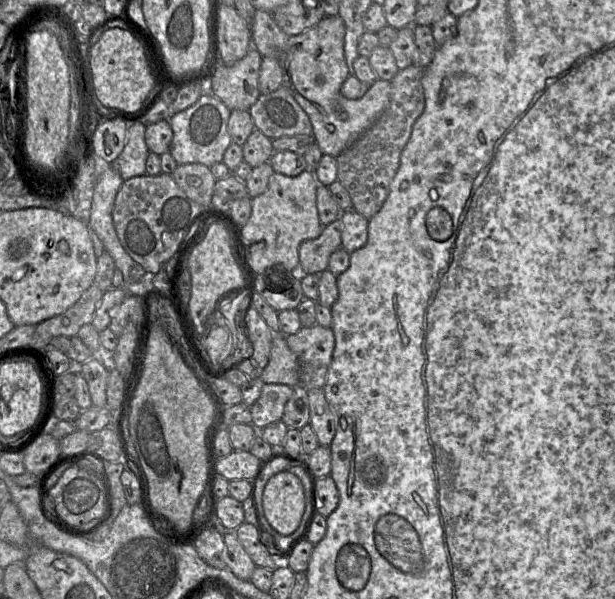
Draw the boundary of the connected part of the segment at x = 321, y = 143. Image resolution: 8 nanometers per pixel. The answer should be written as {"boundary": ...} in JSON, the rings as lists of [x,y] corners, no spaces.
{"boundary":[[[325,16],[317,25],[301,34],[290,36],[285,50],[277,58],[283,69],[283,86],[289,89],[309,116],[312,134],[323,154],[333,157],[339,156],[353,145],[376,122],[390,101],[390,81],[382,79],[371,84],[365,95],[359,99],[348,99],[342,95],[342,84],[350,76],[344,51],[345,33],[345,23],[341,16]]]}

